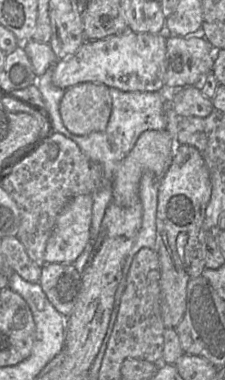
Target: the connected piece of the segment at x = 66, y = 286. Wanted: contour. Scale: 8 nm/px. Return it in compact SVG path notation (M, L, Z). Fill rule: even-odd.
M50 263L42 267L39 284L55 309L67 318L77 302L82 275L73 264Z

